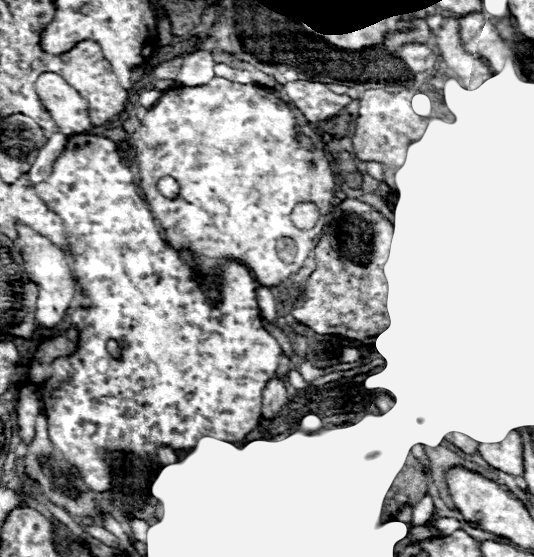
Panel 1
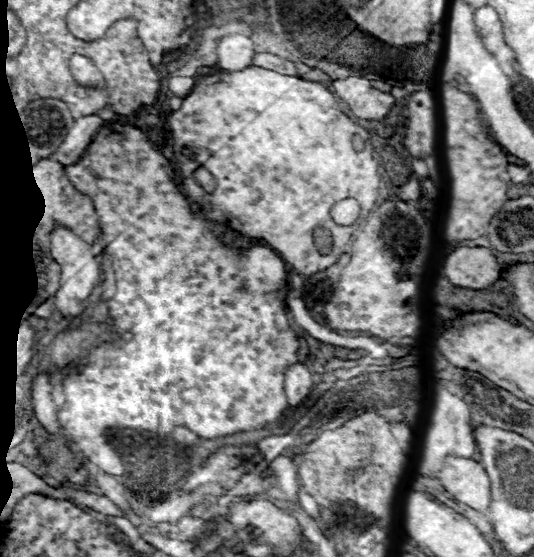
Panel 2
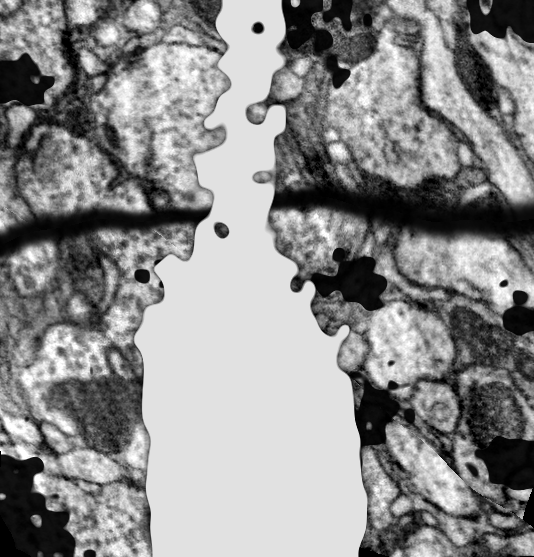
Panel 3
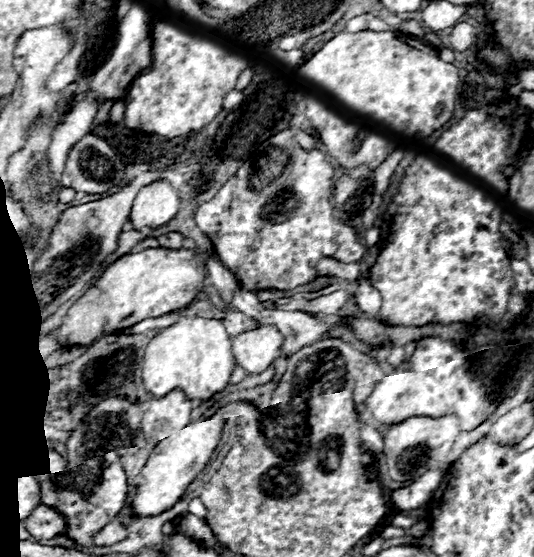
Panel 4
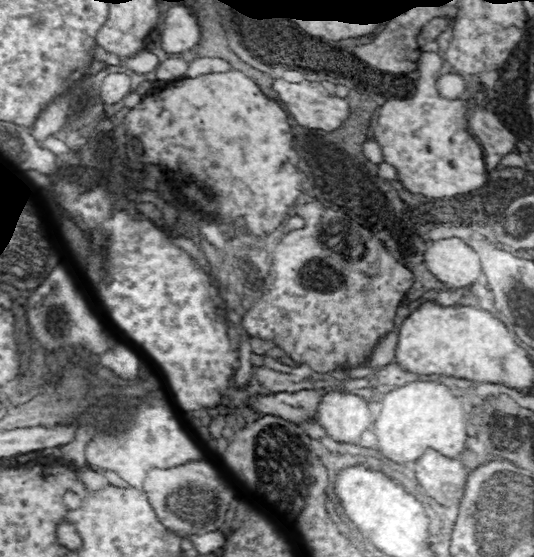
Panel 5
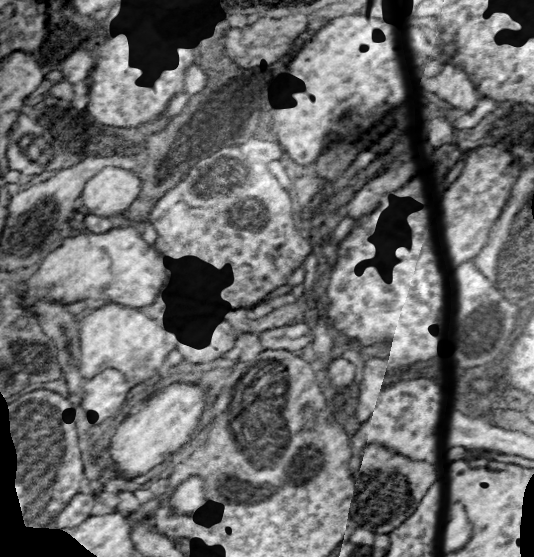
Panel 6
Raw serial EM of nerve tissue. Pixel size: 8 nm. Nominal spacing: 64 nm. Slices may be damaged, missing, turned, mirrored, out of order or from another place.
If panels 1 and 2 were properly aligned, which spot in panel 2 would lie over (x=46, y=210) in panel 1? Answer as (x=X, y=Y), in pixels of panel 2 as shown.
(x=68, y=192)

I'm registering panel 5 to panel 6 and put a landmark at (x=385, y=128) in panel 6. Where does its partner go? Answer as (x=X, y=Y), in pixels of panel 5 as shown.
(x=189, y=187)

